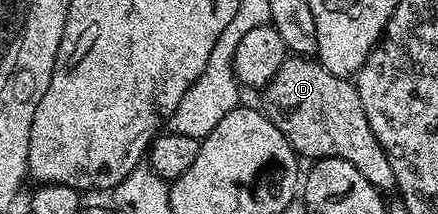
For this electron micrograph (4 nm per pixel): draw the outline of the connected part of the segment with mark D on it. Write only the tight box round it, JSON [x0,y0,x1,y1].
[264,56,395,192]

